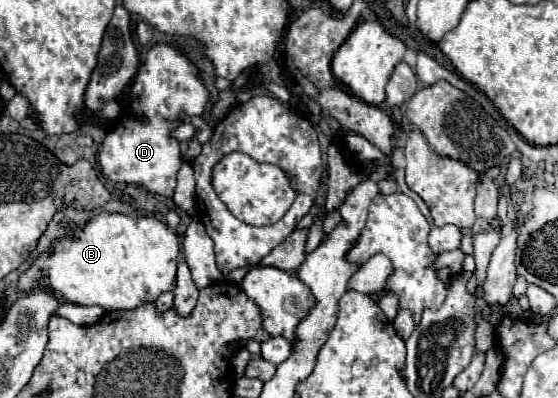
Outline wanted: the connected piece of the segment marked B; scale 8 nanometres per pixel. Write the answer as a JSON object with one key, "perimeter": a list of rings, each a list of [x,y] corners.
{"perimeter":[[[101,213],[85,223],[85,229],[73,231],[71,237],[61,237],[53,241],[53,253],[41,255],[35,265],[25,271],[17,283],[21,291],[29,291],[35,281],[43,277],[47,271],[47,285],[59,293],[65,301],[75,305],[99,305],[105,311],[119,311],[119,309],[137,309],[145,303],[153,303],[161,293],[175,289],[175,275],[179,265],[179,241],[173,229],[167,223],[155,217],[129,217],[123,213]]]}

